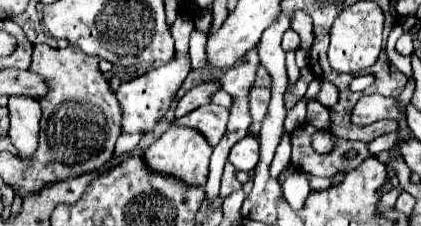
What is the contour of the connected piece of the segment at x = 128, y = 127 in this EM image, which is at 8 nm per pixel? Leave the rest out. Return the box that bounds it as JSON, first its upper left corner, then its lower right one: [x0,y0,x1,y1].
[116,16,194,134]

